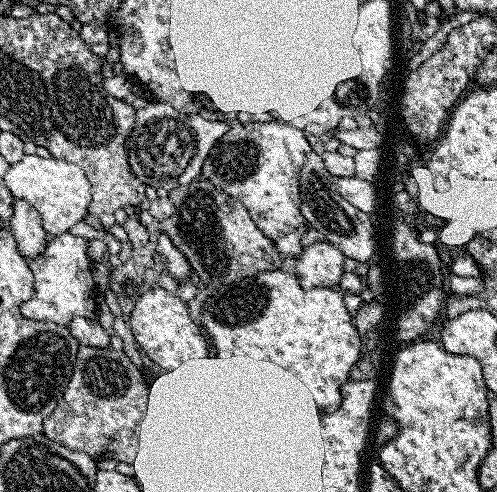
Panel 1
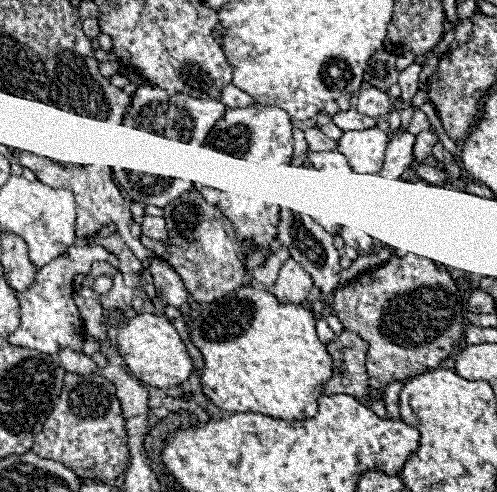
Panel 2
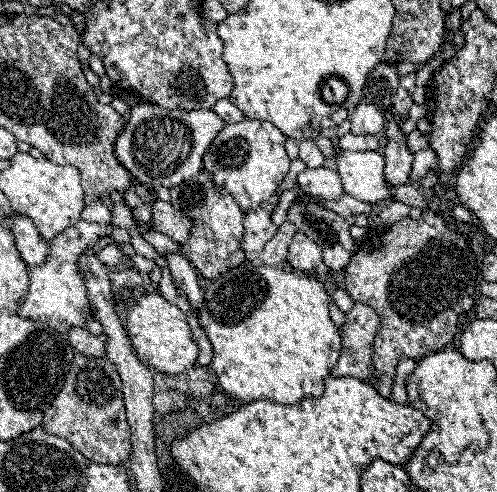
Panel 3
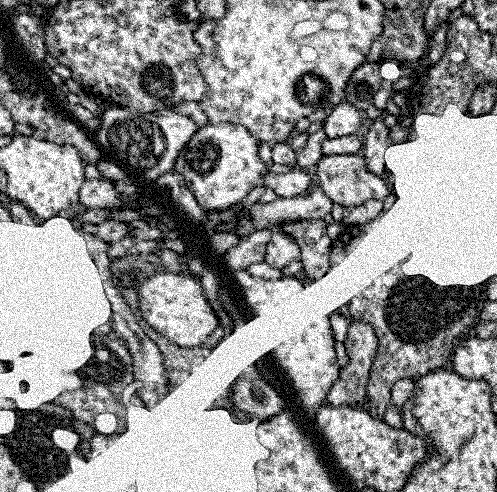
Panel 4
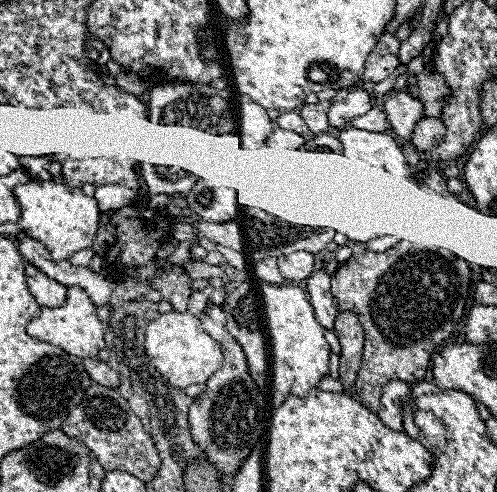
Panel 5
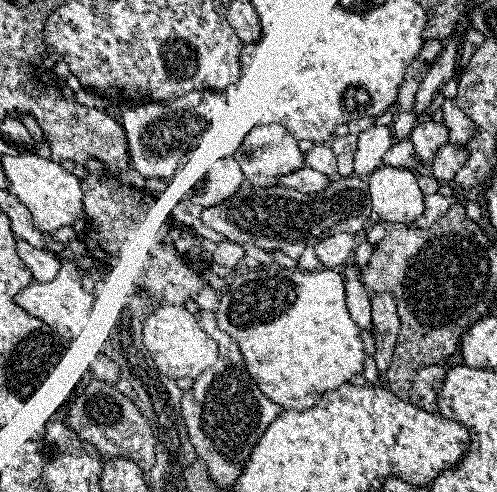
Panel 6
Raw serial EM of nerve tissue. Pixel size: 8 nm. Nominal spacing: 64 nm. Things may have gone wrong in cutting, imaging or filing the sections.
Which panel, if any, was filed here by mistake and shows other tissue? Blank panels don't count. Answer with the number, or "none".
none

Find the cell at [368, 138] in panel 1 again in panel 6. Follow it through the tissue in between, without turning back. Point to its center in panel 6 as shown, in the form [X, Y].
[404, 155]

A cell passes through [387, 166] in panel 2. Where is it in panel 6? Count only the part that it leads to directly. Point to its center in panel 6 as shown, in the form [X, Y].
[428, 138]

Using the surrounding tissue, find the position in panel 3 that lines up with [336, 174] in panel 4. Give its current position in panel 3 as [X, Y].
[360, 173]

